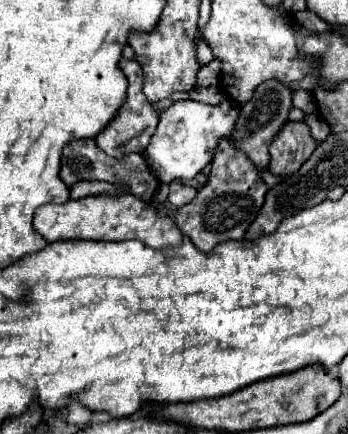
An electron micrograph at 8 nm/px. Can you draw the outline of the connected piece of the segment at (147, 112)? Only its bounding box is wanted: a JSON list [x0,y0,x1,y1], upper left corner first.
[95,60,159,160]

